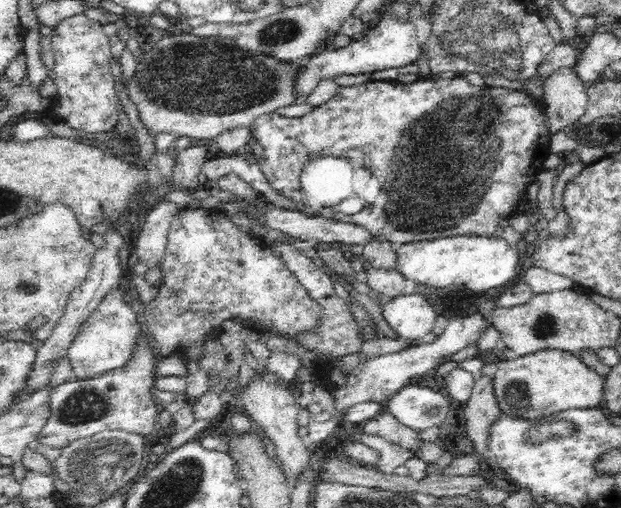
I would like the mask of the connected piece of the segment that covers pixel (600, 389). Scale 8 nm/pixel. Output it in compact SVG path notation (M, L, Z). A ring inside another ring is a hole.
M543 348L506 360L498 356L492 370L495 396L503 414L518 418L531 418L539 422L543 416L573 410L573 408L598 408L604 395L605 378L587 367L576 354L553 348Z

